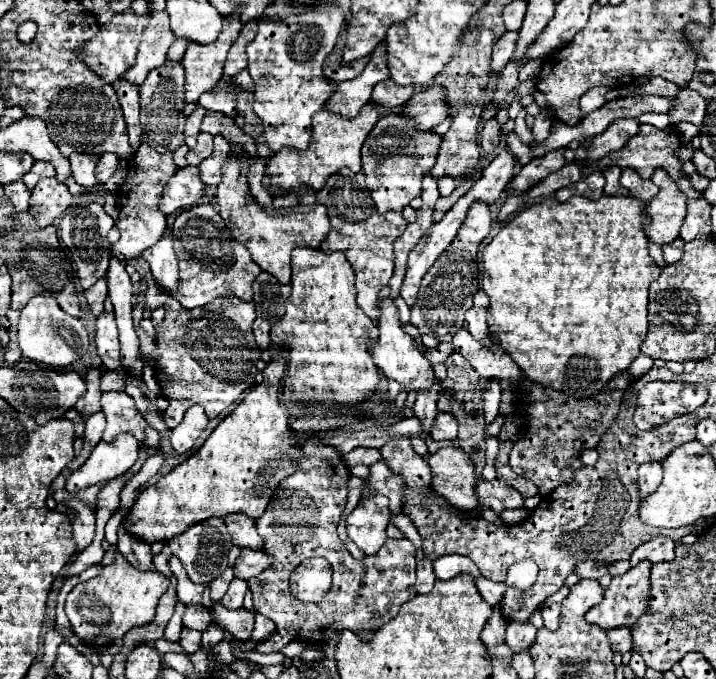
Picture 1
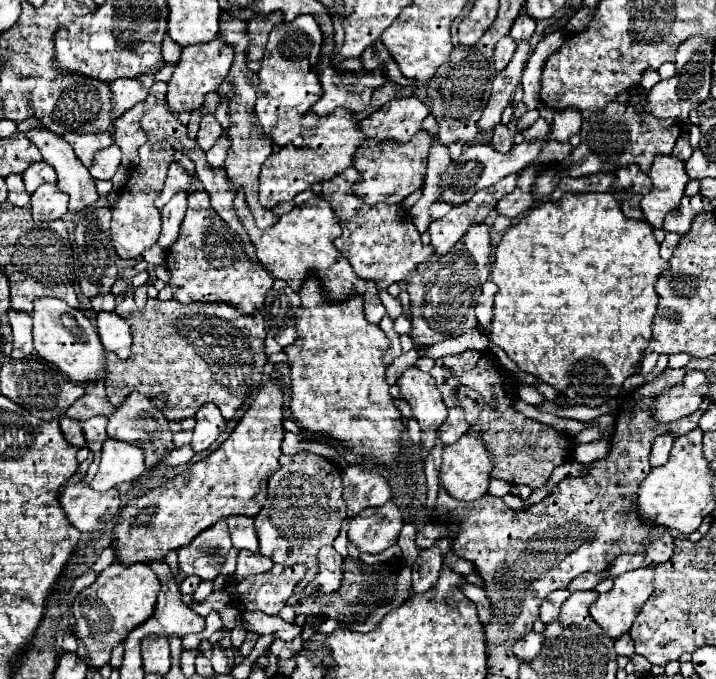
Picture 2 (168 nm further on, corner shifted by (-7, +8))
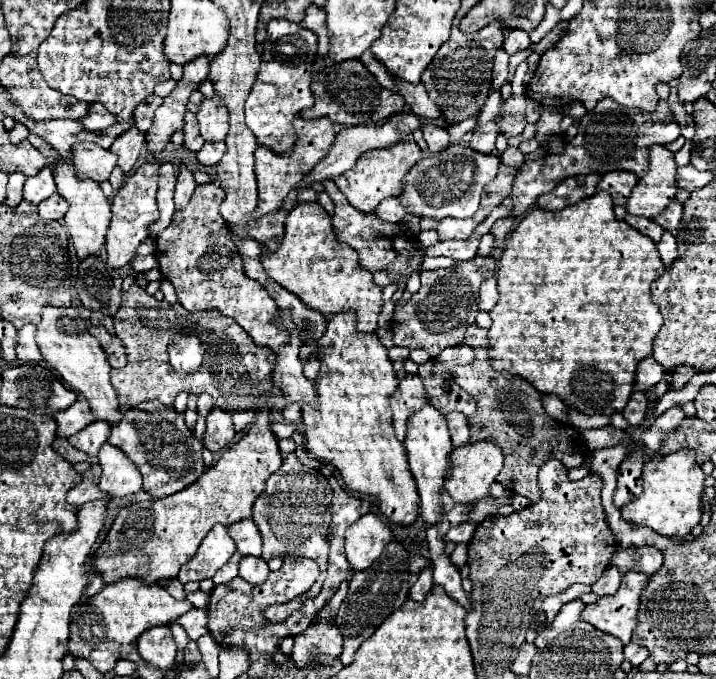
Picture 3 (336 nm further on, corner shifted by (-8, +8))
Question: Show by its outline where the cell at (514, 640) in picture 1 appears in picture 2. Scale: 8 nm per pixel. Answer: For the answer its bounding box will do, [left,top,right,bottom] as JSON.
[513,632,543,662]

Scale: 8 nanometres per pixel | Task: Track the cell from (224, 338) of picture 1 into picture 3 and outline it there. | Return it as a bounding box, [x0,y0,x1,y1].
[112,284,276,410]

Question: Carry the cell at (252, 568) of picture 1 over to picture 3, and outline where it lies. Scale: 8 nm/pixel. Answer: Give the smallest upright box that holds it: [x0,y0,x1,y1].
[240,556,270,584]

